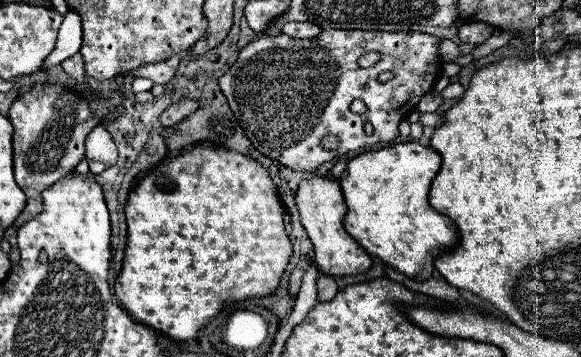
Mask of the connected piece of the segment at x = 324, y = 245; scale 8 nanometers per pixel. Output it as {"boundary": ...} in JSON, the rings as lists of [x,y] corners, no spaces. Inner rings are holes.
{"boundary":[[[313,177],[303,179],[297,191],[297,209],[301,215],[301,223],[313,243],[315,249],[315,263],[317,267],[333,277],[345,277],[345,275],[357,275],[371,267],[371,255],[359,247],[355,239],[343,229],[343,217],[347,215],[347,205],[343,201],[341,185],[335,177]]]}

